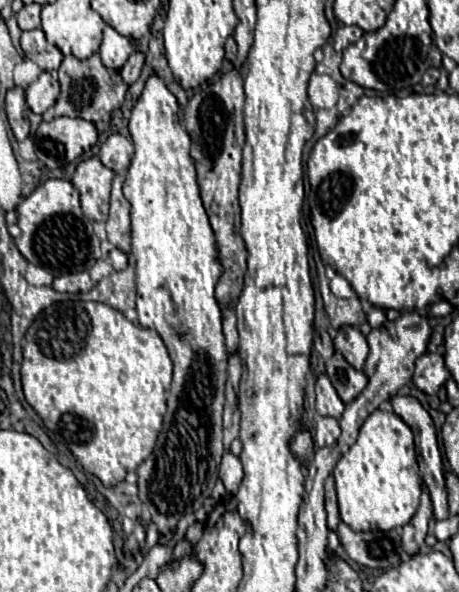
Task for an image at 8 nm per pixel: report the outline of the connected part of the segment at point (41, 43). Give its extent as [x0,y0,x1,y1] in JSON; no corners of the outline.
[20,28,62,72]

